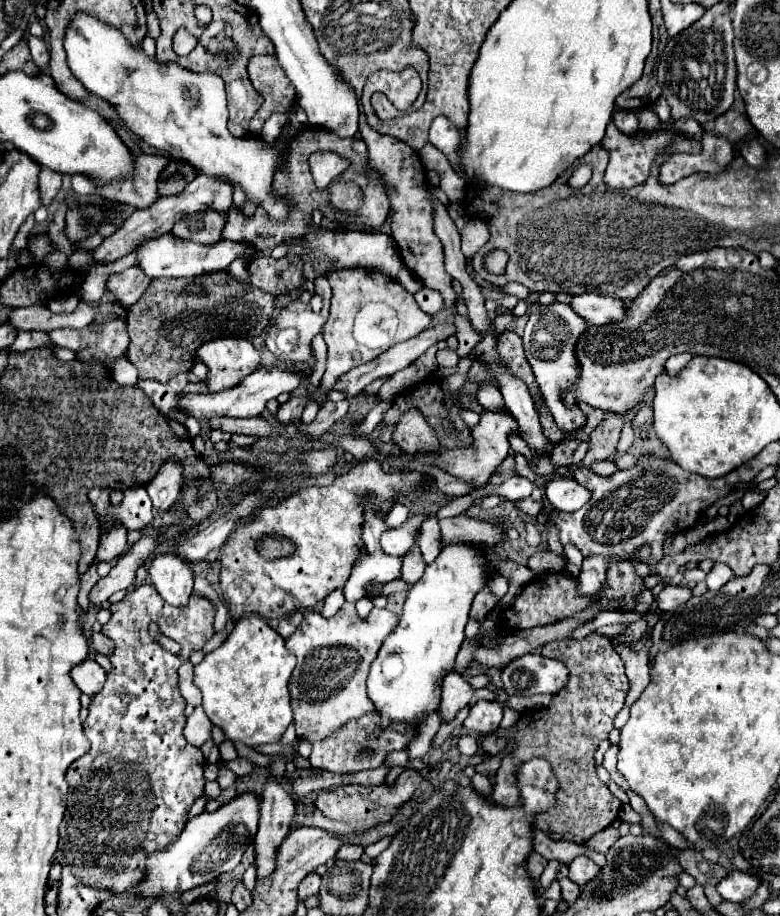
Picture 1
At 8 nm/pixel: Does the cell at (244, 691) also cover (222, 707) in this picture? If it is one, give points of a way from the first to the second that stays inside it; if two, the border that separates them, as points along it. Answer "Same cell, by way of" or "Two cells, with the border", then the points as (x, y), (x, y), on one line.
Same cell, by way of (225, 690)

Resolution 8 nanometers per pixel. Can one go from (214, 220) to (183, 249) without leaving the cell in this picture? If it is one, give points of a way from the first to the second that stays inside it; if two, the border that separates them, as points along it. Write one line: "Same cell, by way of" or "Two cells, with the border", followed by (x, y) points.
Two cells, with the border (172, 233), (176, 237), (206, 245), (215, 244), (215, 242), (220, 242), (222, 237)

